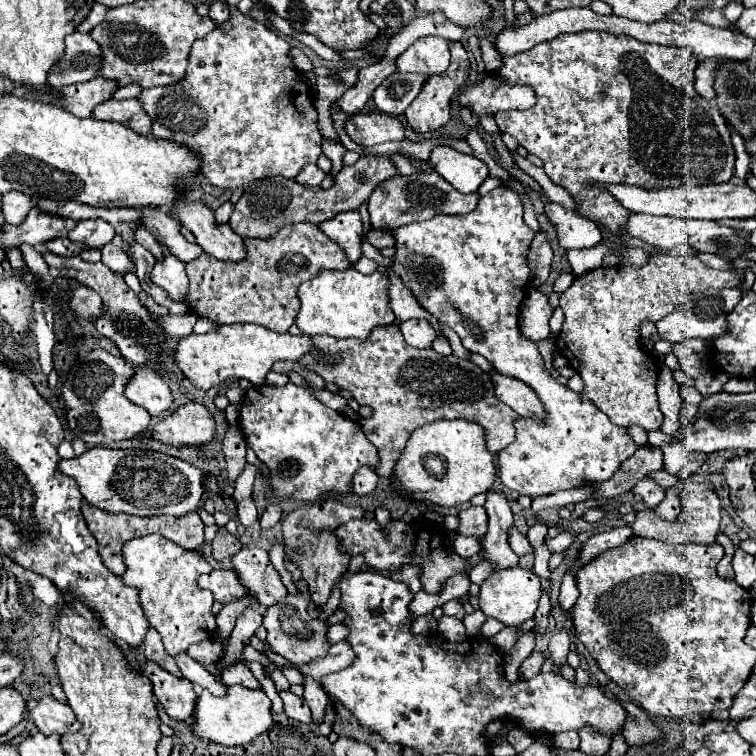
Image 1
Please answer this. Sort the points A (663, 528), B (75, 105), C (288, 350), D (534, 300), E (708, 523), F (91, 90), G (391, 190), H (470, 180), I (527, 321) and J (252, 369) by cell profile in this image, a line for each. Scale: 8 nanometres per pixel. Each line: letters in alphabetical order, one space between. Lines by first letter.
A E
B F
C J
D I
G
H

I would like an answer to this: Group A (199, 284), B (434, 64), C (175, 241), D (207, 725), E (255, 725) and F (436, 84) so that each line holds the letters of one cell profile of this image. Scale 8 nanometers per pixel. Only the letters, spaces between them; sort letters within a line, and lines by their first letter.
A
B
C
D E
F

